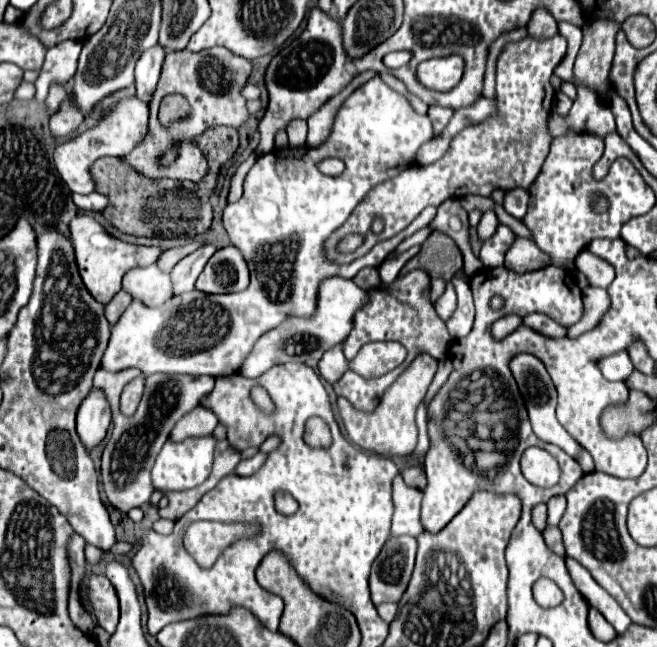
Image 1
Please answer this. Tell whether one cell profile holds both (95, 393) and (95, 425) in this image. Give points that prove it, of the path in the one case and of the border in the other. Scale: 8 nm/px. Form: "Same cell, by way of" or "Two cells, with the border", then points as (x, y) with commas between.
Same cell, by way of (96, 409)

